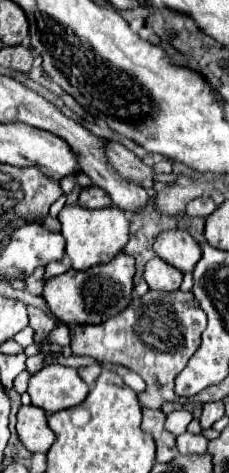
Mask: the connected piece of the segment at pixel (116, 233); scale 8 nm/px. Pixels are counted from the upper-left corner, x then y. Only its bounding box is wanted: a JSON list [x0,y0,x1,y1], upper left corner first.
[59,206,129,270]

